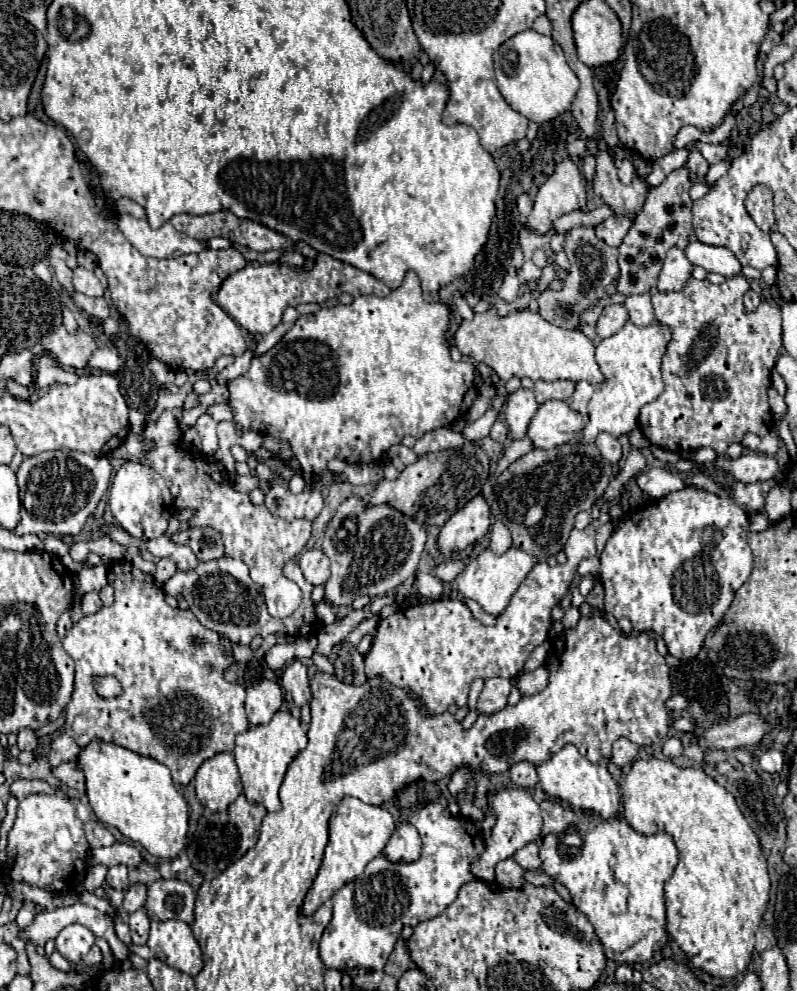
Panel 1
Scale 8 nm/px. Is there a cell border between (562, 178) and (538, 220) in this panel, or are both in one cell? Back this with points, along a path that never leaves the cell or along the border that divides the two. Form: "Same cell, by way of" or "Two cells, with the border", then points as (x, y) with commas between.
Same cell, by way of (539, 209)

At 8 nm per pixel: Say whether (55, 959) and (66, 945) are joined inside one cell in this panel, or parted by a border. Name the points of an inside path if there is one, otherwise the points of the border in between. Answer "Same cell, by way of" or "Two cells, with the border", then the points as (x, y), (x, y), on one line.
Two cells, with the border (56, 950), (58, 950), (58, 952), (60, 952), (60, 954), (62, 954), (62, 956), (66, 958), (66, 960), (69, 960), (76, 967)

